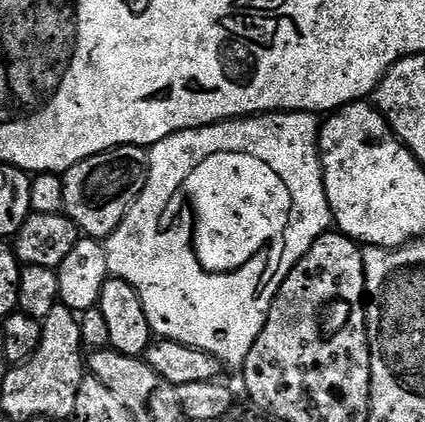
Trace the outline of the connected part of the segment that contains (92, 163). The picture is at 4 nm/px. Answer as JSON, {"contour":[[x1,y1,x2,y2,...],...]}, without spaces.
{"contour":[[119,145,113,149,102,151,98,155,90,155,82,159,74,167,70,167,64,178,64,213,76,226,80,228,85,237,107,239,112,232,128,216,130,207,142,195,146,187,146,179,150,175,149,150,142,145]]}

